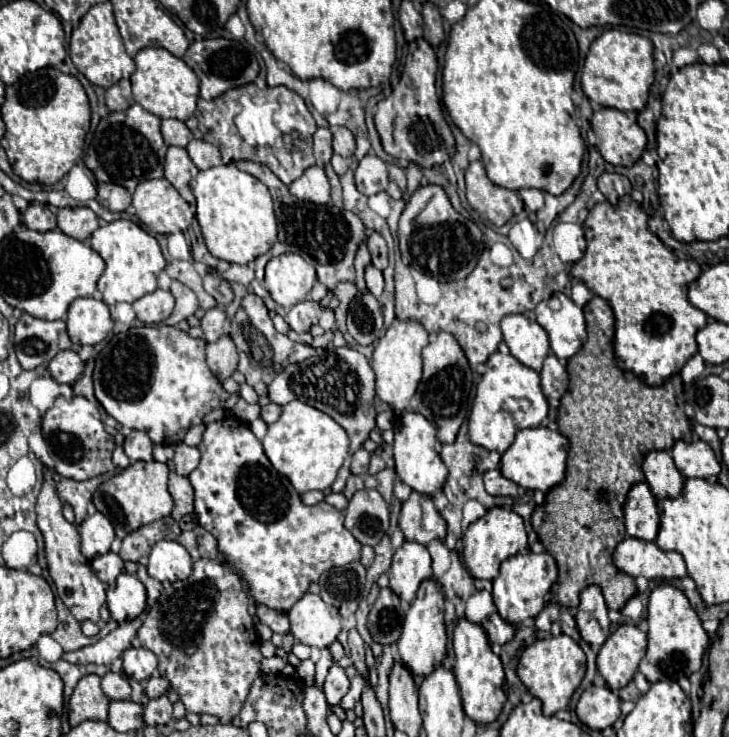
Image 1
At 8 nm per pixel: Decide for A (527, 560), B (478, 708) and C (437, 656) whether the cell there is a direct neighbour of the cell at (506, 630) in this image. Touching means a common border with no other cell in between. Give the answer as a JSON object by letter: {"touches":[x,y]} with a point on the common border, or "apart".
{"A":{"touches":[506,620]},"B":{"touches":[487,634]},"C":"apart"}

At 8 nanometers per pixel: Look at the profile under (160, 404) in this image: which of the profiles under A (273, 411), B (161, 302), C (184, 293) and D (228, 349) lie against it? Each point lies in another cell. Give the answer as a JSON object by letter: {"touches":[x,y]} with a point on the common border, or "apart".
{"A":"apart","B":{"touches":[154,324]},"C":{"touches":[170,325]},"D":{"touches":[209,367]}}

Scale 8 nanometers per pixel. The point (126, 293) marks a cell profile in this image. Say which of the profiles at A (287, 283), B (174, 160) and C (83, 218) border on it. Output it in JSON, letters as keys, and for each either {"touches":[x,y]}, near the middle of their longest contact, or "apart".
{"A":"apart","B":"apart","C":{"touches":[93,233]}}

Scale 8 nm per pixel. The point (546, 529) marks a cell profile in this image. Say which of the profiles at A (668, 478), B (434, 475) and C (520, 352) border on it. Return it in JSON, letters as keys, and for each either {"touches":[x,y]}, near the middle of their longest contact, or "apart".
{"A":{"touches":[644,458]},"B":"apart","C":"apart"}

